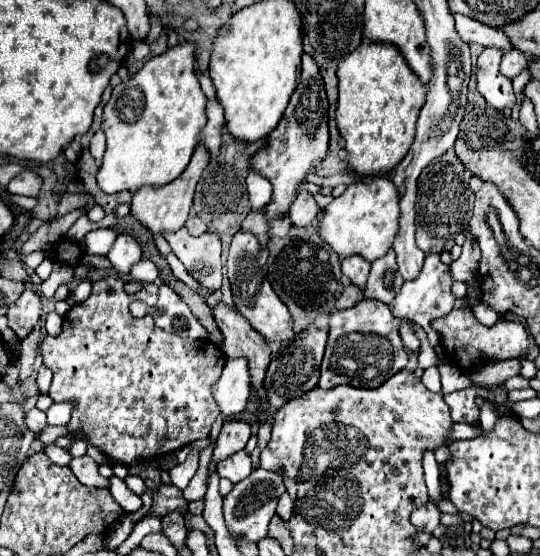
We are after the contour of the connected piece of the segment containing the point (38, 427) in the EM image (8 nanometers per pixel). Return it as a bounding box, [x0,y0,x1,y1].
[25,408,47,434]

